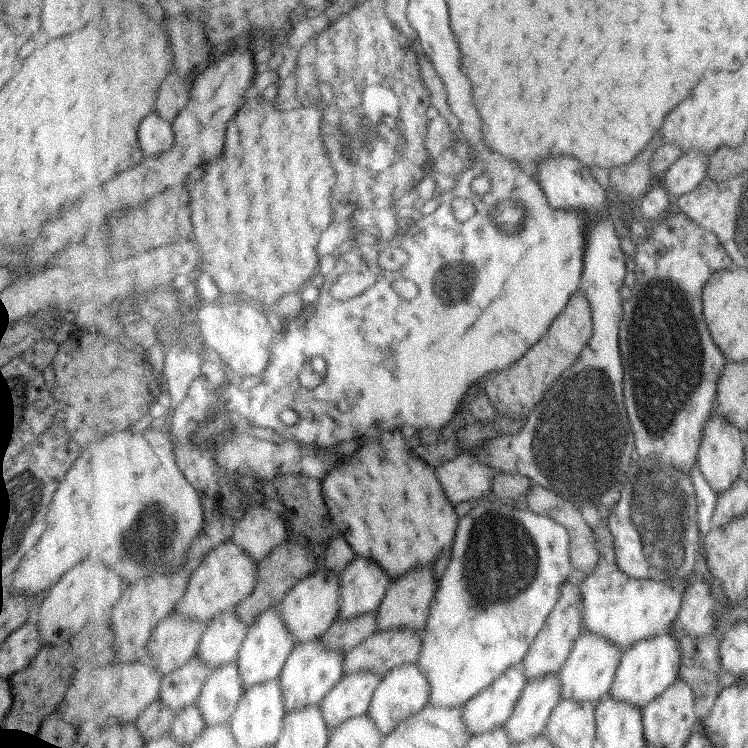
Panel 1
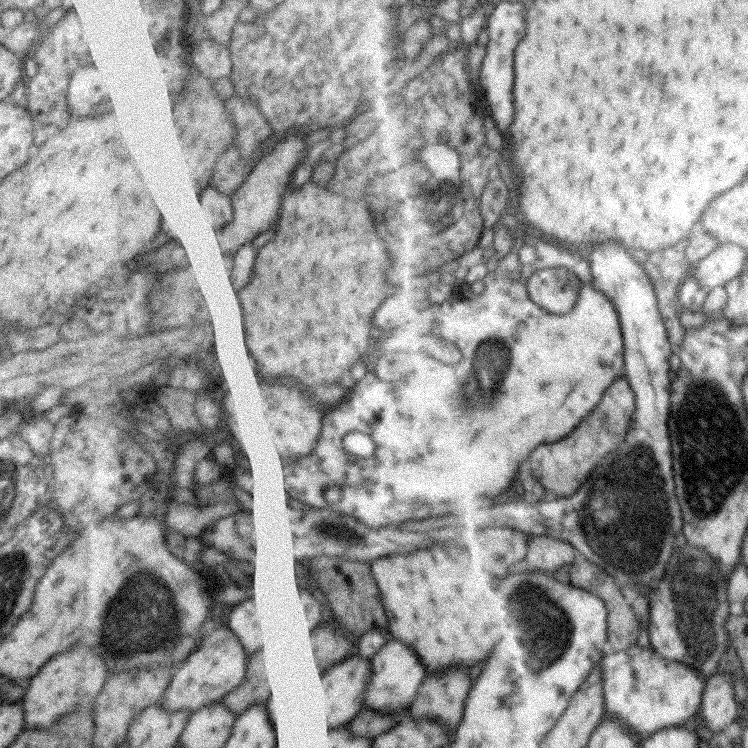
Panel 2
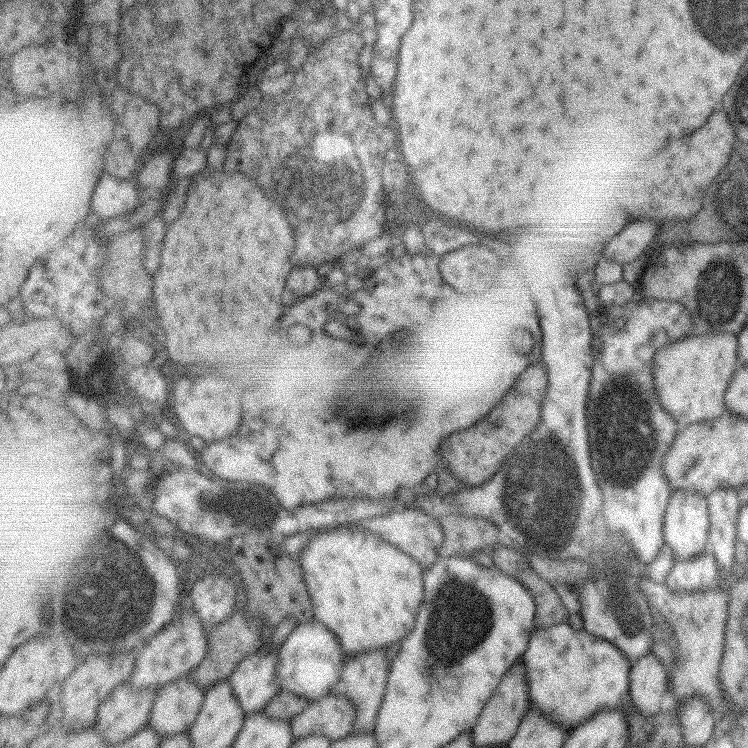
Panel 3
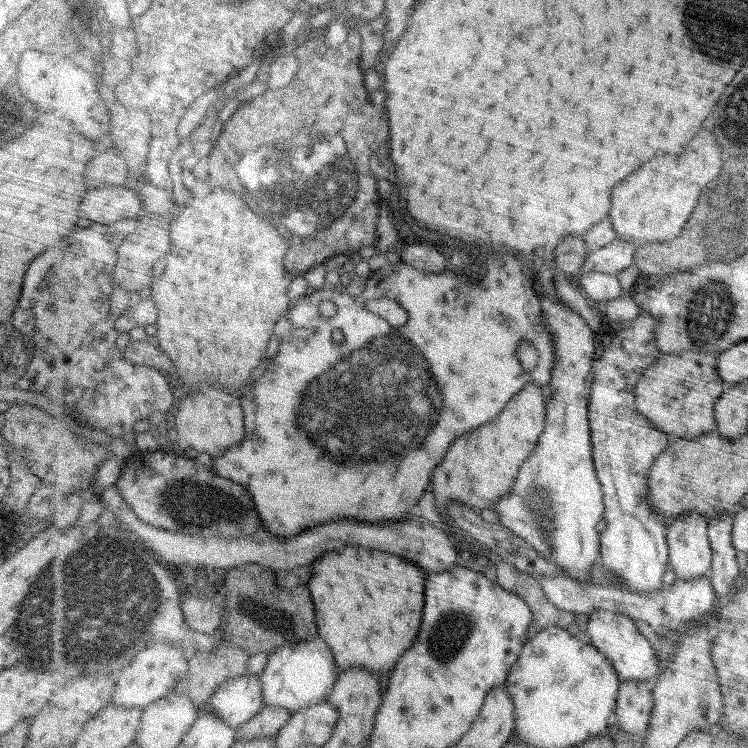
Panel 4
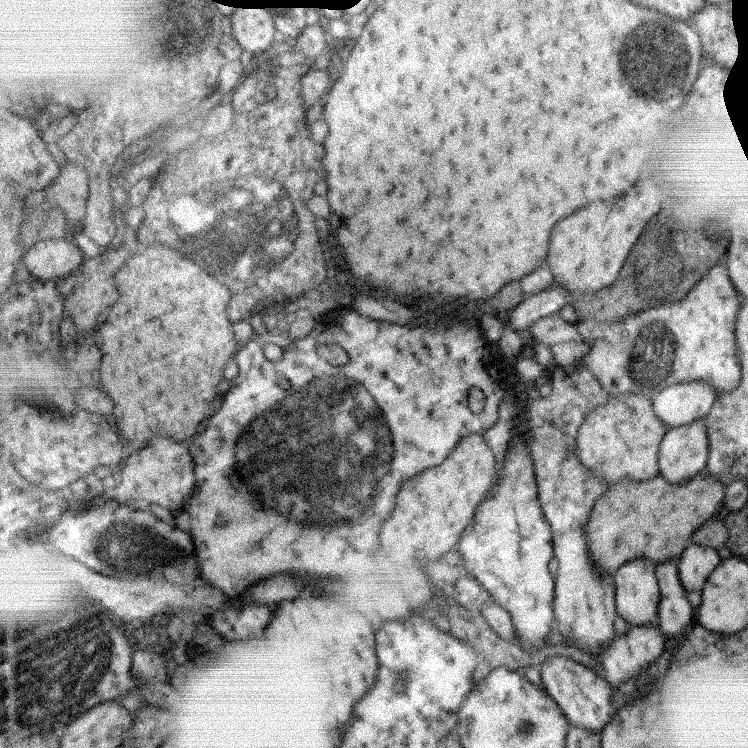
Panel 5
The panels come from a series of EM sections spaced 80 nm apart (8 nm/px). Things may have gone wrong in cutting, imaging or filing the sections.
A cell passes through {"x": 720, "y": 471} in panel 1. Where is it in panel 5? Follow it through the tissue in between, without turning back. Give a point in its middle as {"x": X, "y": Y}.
{"x": 638, "y": 589}

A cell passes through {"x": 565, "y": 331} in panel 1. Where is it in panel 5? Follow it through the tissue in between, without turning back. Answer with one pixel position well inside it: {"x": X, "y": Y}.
{"x": 433, "y": 509}

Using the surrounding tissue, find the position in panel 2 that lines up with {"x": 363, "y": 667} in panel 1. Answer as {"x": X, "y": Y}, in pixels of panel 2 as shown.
{"x": 401, "y": 746}

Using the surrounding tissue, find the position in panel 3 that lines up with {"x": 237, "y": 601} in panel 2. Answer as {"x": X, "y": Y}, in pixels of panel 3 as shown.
{"x": 199, "y": 569}

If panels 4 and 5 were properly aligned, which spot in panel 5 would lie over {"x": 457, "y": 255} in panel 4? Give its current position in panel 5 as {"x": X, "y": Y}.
{"x": 402, "y": 296}

